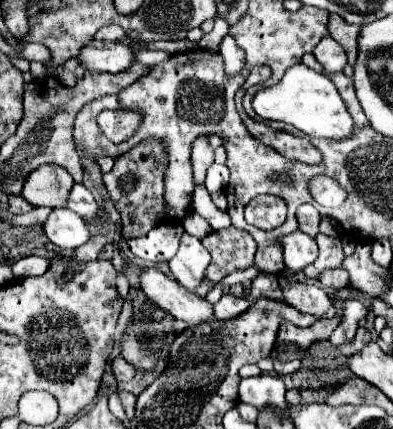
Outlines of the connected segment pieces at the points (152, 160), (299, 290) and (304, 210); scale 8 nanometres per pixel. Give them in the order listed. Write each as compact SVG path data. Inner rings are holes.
M144 139L128 153L116 159L112 171L104 175L110 197L122 217L122 229L128 239L146 235L168 217L168 203L164 201L164 173L168 169L168 151L160 139Z
M280 273L280 277L282 277L284 301L290 303L292 307L304 313L318 315L318 317L324 315L328 307L332 307L332 301L328 299L326 291L320 289L316 283L300 283L300 281L294 281L286 273Z
M300 205L296 211L296 219L300 223L300 229L308 233L310 237L318 235L318 223L320 223L320 213L316 211L314 205Z

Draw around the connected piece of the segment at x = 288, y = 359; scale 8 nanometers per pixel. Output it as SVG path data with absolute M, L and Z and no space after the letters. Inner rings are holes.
M340 317L320 319L312 327L296 327L290 321L282 321L272 355L270 355L274 361L274 371L282 375L298 371L302 357L306 353L306 347L312 347L318 341L328 341L338 321Z

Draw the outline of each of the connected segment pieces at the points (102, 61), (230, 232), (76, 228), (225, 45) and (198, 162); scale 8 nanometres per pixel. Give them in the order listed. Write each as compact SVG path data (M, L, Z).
M92 39L78 53L78 61L86 71L108 71L118 73L132 65L134 51L112 41L96 41Z
M236 227L212 231L202 239L202 243L212 255L212 261L206 269L206 277L212 283L217 284L235 270L246 269L254 264L256 241L248 231Z
M54 209L44 223L46 237L62 249L78 249L88 241L88 225L68 209Z
M226 35L220 43L220 55L224 59L224 71L226 75L238 75L246 65L246 53L238 47L232 35Z
M198 137L192 145L192 167L194 167L194 183L202 185L206 181L206 171L214 163L214 151L208 145L206 137Z

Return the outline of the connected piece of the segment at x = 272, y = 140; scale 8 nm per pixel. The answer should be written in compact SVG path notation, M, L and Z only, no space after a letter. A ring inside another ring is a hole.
M244 87L236 93L236 107L238 107L238 113L240 113L244 125L256 139L260 139L268 147L276 149L278 153L284 153L284 157L288 157L288 159L304 161L304 163L312 163L312 165L320 163L320 153L310 145L310 141L306 137L296 137L286 131L274 131L272 127L248 117L242 107L242 97L244 97Z

